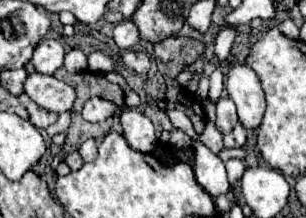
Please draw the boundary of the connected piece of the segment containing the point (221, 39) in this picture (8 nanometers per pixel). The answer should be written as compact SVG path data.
M221 28L221 32L215 38L215 54L219 56L219 60L225 60L229 56L233 40L235 40L235 30Z

